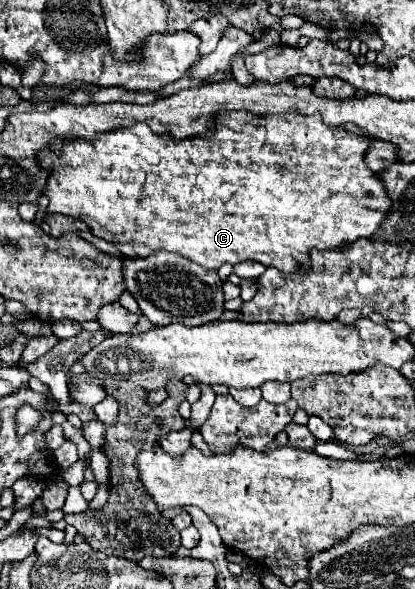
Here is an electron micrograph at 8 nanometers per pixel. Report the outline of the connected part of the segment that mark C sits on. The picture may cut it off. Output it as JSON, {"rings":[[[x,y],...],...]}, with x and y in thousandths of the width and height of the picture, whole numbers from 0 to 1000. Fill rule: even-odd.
{"rings":[[[547,188],[547,192],[523,195],[523,222],[504,222],[484,233],[460,233],[446,239],[422,239],[407,229],[373,229],[359,222],[354,212],[325,209],[311,219],[248,226],[224,243],[210,243],[195,236],[161,239],[152,246],[147,263],[104,256],[99,284],[128,290],[113,307],[113,321],[108,321],[108,334],[118,334],[118,341],[123,341],[113,358],[205,375],[229,402],[253,406],[258,413],[277,416],[292,426],[292,433],[306,440],[354,436],[354,433],[393,423],[393,426],[431,430],[499,457],[528,457],[537,447],[571,450],[581,443],[619,443],[619,447],[634,447],[639,453],[663,453],[682,463],[711,463],[716,457],[740,460],[749,423],[769,423],[769,426],[827,423],[831,416],[841,416],[870,402],[894,406],[904,399],[904,392],[918,385],[918,379],[928,375],[933,362],[942,358],[942,338],[937,338],[913,297],[904,290],[894,290],[880,277],[880,260],[889,253],[889,243],[894,243],[894,233],[841,226],[827,216],[783,212],[773,195],[735,199],[735,195],[692,192],[692,195],[619,199],[595,188]]]}

